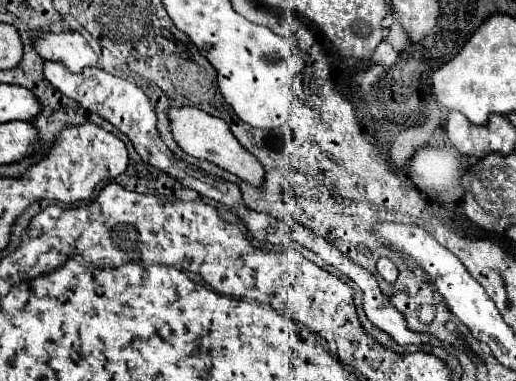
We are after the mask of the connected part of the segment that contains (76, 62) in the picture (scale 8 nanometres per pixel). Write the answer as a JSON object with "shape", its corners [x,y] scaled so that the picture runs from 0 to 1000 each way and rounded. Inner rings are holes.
{"shape":[[[76,84],[60,100],[68,136],[87,157],[118,157],[138,189],[188,173],[188,142],[153,84]]]}

